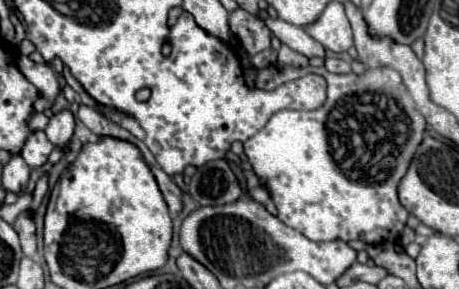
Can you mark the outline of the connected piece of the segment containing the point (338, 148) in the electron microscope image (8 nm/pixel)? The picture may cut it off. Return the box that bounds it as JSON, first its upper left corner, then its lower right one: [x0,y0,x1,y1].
[244,65,426,245]

